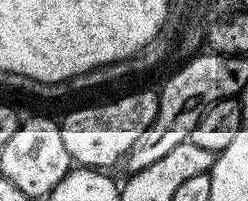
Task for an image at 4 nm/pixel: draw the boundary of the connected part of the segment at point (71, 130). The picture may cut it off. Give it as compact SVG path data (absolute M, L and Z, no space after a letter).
M132 92L129 96L124 96L121 100L112 100L109 104L96 104L93 108L76 108L65 120L59 121L62 130L62 142L66 146L70 158L77 165L94 168L97 170L112 170L116 163L123 161L127 157L128 151L142 138L142 132L149 128L158 114L160 105L159 95L153 92Z

